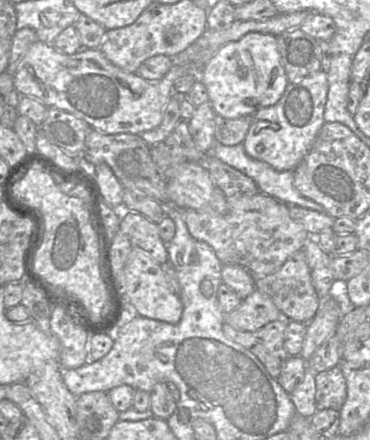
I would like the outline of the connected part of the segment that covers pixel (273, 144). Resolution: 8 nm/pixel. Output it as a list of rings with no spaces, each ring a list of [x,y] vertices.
[[[321,70],[302,82],[289,83],[276,104],[259,109],[253,114],[253,121],[243,142],[247,154],[269,163],[277,170],[294,170],[325,124],[327,94],[328,76]]]

